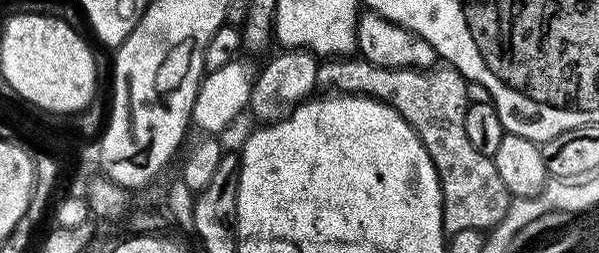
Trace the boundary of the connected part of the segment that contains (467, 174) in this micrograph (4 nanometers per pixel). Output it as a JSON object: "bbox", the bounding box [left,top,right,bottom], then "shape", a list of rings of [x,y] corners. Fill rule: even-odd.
{"bbox":[317,55,512,235],"shape":[[[359,55],[325,57],[317,67],[317,86],[321,90],[372,97],[398,111],[398,115],[412,125],[439,176],[443,191],[443,227],[448,235],[460,230],[483,230],[486,219],[489,226],[499,224],[512,198],[498,175],[495,160],[474,151],[470,139],[466,139],[467,85],[466,78],[451,67],[387,69]]]}

